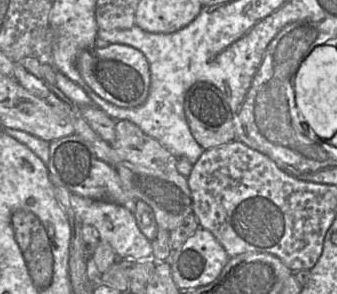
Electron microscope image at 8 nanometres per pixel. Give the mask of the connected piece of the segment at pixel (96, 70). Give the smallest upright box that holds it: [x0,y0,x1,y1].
[76,39,150,108]

